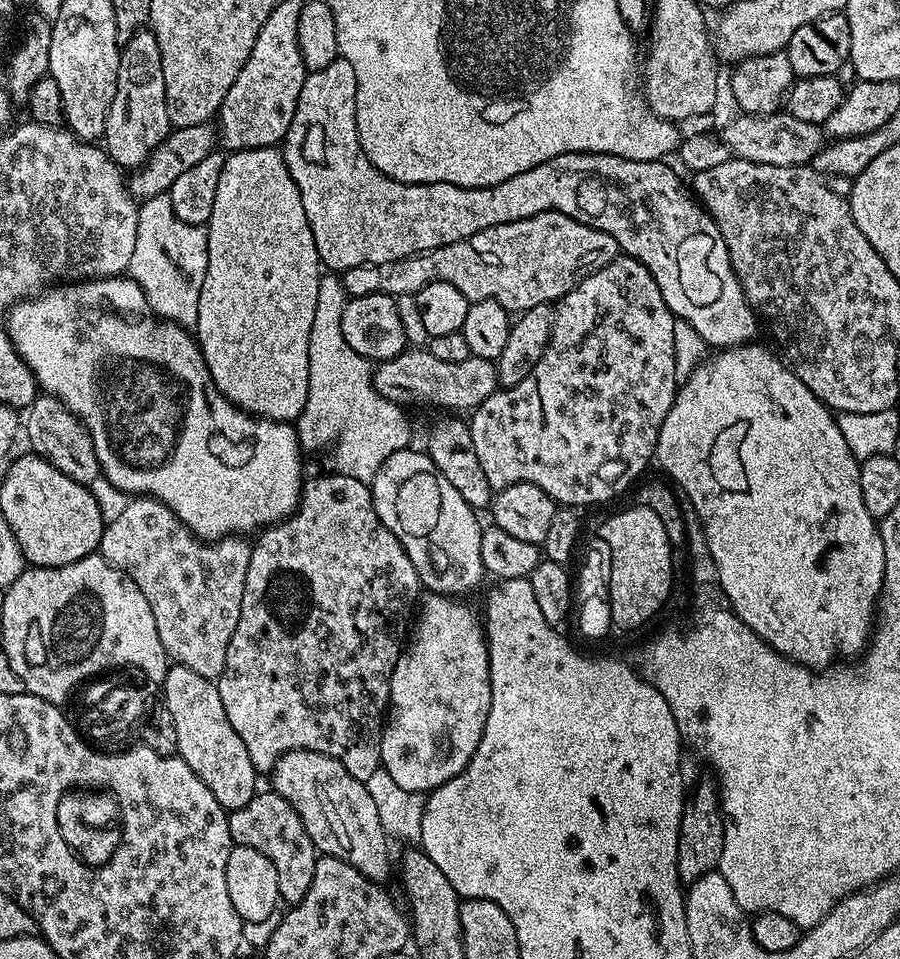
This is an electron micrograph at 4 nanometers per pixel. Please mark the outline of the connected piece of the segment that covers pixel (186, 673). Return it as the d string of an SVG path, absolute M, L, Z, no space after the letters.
M173 663L164 679L162 691L164 691L166 702L164 704L171 720L171 728L176 735L176 751L180 759L186 762L186 766L190 766L190 770L194 770L194 774L198 774L206 790L210 790L210 794L218 798L218 802L225 810L246 806L246 802L250 802L250 798L258 791L256 785L258 773L250 762L250 754L246 754L246 746L242 738L238 738L234 726L230 726L230 718L226 718L219 687L213 681L202 678L202 674L194 674L194 670Z

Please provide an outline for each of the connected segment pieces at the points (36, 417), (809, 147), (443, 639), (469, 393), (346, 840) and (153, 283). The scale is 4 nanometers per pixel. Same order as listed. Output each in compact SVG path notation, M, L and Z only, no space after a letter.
M37 395L34 403L26 410L22 420L22 432L28 435L28 444L33 453L41 456L50 466L62 470L66 478L87 486L94 478L102 475L98 454L94 454L94 442L84 428L84 423L68 409L56 396Z
M787 110L771 112L769 116L750 116L736 114L724 128L722 143L735 159L746 162L762 162L762 166L811 165L814 157L824 149L826 133L818 124L802 122Z
M432 594L427 598L428 601L423 601L424 609L423 604L419 609L414 635L407 641L392 671L388 695L390 715L384 726L380 751L381 765L390 772L390 777L403 790L423 794L454 778L470 762L492 705L488 642L477 609L475 612L470 605L463 604L463 599L443 594Z
M406 350L389 360L381 359L372 373L377 393L396 405L428 404L433 400L440 408L453 408L451 411L456 414L467 413L486 402L497 392L499 382L493 361L471 355L464 362L442 362L429 350Z
M305 748L281 752L270 779L275 792L286 798L302 818L317 853L354 866L368 880L384 882L391 872L393 875L393 861L388 861L390 837L383 830L370 790L340 760Z
M168 195L143 201L138 208L138 232L134 254L127 275L146 294L149 309L157 317L181 326L195 325L198 298L208 265L208 230L198 224L187 224L174 214Z

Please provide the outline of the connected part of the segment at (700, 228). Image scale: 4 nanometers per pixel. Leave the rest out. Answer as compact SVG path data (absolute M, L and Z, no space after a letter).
M254 42L250 56L256 56L256 60L242 66L238 78L234 78L234 86L230 86L226 98L220 103L219 143L225 144L229 153L240 152L243 148L270 148L279 145L279 140L288 132L282 143L284 161L298 186L303 210L314 235L315 249L325 269L343 272L364 264L390 262L429 252L441 244L466 240L491 224L514 222L543 212L561 212L594 230L610 234L623 255L642 262L642 266L650 270L654 282L658 282L658 290L662 290L662 298L673 316L690 322L705 345L712 347L713 344L716 350L736 348L755 337L752 335L756 332L758 316L732 271L730 254L720 227L697 203L686 184L676 177L668 162L621 160L606 152L594 152L590 158L547 160L492 188L400 183L381 174L362 150L356 125L356 78L350 62L337 58L322 70L307 73L301 84L300 72L292 76L292 68L288 68L288 76L280 76L276 56L264 64L257 42Z

